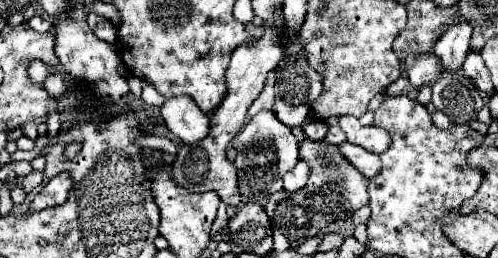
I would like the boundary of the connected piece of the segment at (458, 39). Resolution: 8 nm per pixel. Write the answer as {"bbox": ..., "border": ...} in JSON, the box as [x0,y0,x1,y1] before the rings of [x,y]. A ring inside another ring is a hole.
{"bbox":[433,24,471,70],"border":[[[457,24],[451,26],[433,46],[435,56],[439,58],[439,62],[443,70],[460,69],[467,52],[469,52],[469,38],[471,38],[471,30],[469,24]]]}

